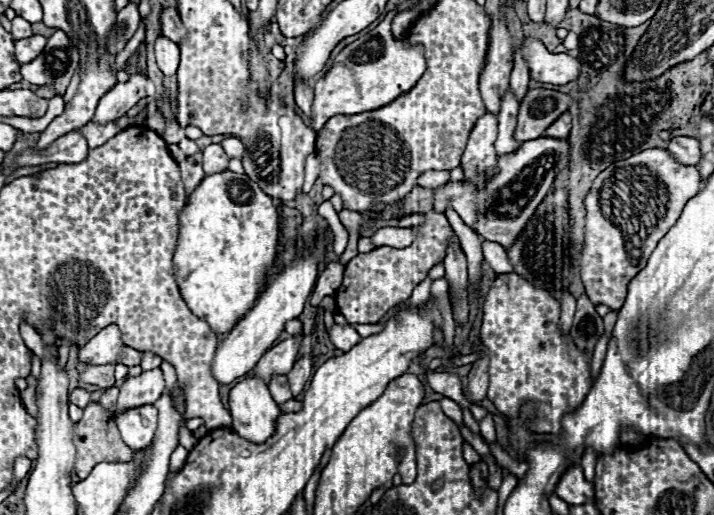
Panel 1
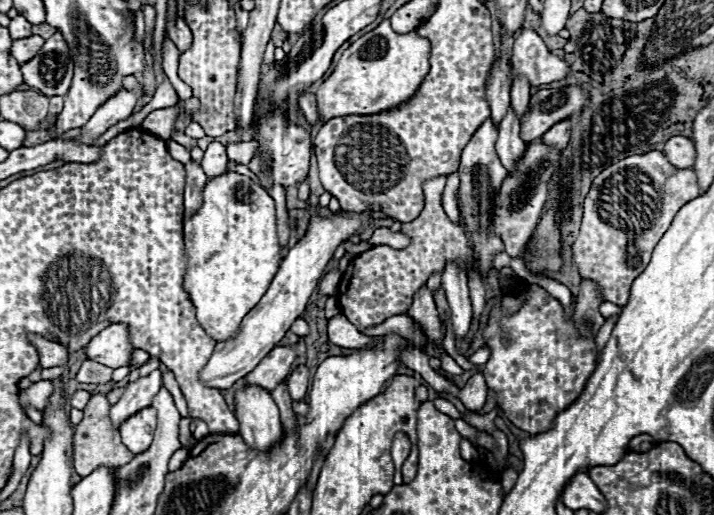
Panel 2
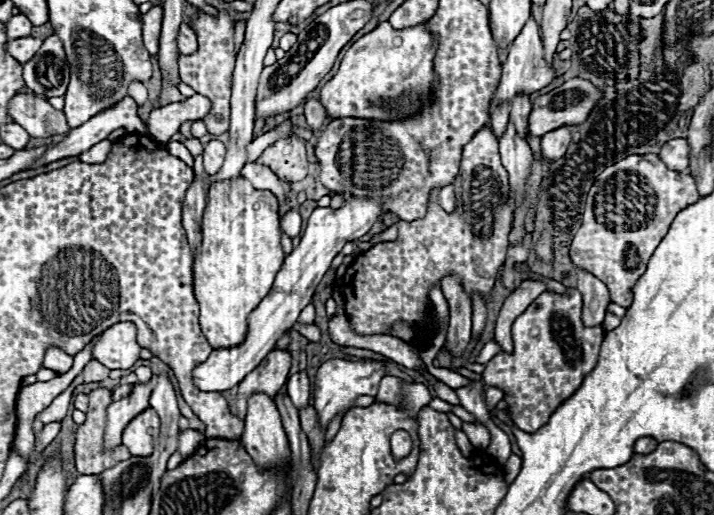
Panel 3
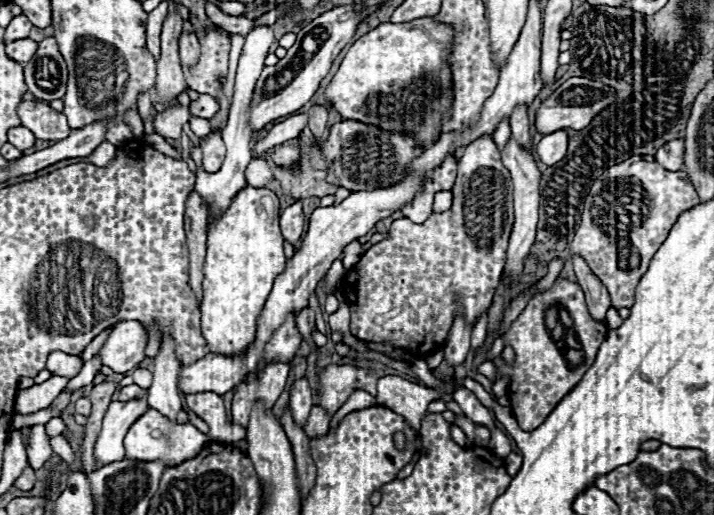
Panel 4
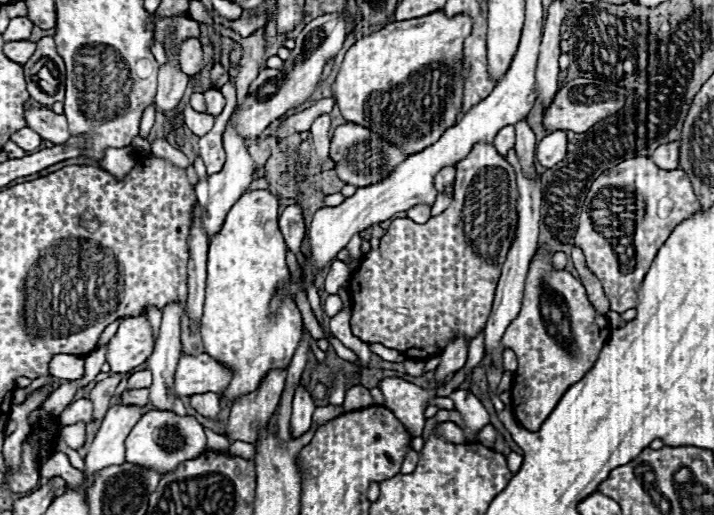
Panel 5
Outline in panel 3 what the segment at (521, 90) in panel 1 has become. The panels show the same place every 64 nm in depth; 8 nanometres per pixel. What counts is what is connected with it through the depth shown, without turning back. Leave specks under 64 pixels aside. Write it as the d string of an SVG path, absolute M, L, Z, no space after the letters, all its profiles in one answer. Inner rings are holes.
M516 96L516 98L512 100L510 120L512 120L516 132L518 132L522 138L526 138L526 128L528 128L530 110L532 110L532 104L530 104L530 98L528 98L528 96Z

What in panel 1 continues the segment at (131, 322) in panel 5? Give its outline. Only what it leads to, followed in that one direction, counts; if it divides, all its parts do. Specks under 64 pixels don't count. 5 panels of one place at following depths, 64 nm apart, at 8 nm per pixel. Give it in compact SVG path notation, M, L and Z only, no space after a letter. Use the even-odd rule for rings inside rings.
M116 324L106 326L100 330L88 344L80 346L80 360L86 364L118 364L122 352L122 336Z

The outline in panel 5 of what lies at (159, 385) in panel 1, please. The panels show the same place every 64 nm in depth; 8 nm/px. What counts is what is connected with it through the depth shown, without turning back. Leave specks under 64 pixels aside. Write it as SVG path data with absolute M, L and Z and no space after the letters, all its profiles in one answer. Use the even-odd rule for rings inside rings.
M116 404L106 412L104 422L84 458L84 482L80 484L80 492L88 492L90 476L94 476L96 472L124 464L124 442L140 416L142 414L138 406L126 404Z

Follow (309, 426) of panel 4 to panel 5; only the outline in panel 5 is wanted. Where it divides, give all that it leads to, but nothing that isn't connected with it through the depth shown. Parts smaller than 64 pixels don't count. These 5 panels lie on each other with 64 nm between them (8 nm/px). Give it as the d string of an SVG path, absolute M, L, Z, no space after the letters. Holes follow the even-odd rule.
M320 406L320 408L316 408L316 412L314 412L312 418L314 418L314 422L318 422L318 424L322 426L322 424L326 424L328 420L340 416L342 412L344 412L342 406Z

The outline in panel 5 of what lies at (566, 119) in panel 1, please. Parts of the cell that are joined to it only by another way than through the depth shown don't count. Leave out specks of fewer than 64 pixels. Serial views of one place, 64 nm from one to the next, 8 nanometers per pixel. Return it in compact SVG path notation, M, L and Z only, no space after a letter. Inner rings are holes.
M552 132L536 144L536 158L544 168L552 168L566 158L566 132Z

